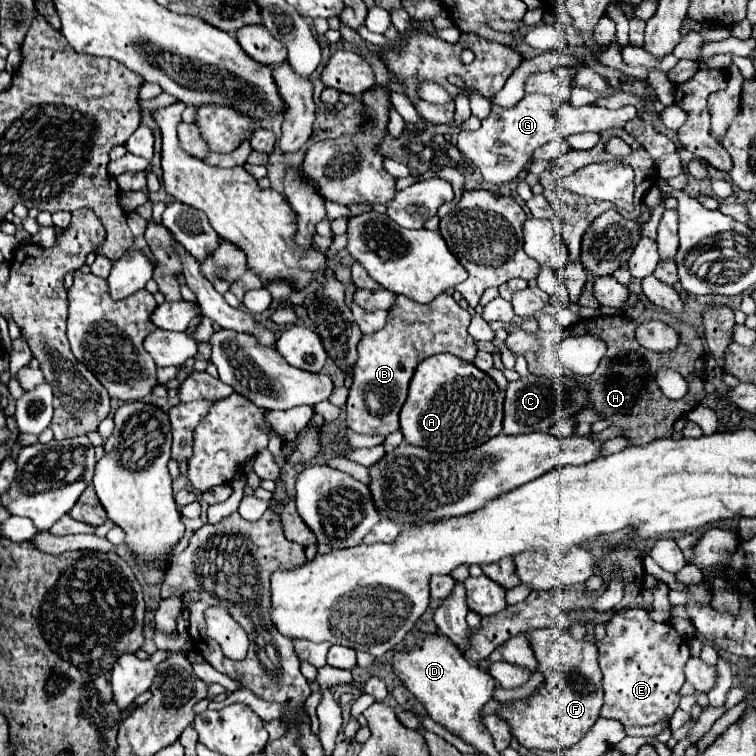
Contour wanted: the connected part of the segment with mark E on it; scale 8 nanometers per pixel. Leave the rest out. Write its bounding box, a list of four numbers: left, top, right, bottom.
[595,607,689,727]

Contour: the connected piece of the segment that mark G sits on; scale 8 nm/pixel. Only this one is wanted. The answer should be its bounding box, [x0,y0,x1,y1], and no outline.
[459,93,637,183]

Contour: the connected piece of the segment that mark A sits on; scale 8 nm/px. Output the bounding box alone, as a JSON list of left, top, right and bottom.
[401,353,503,453]

